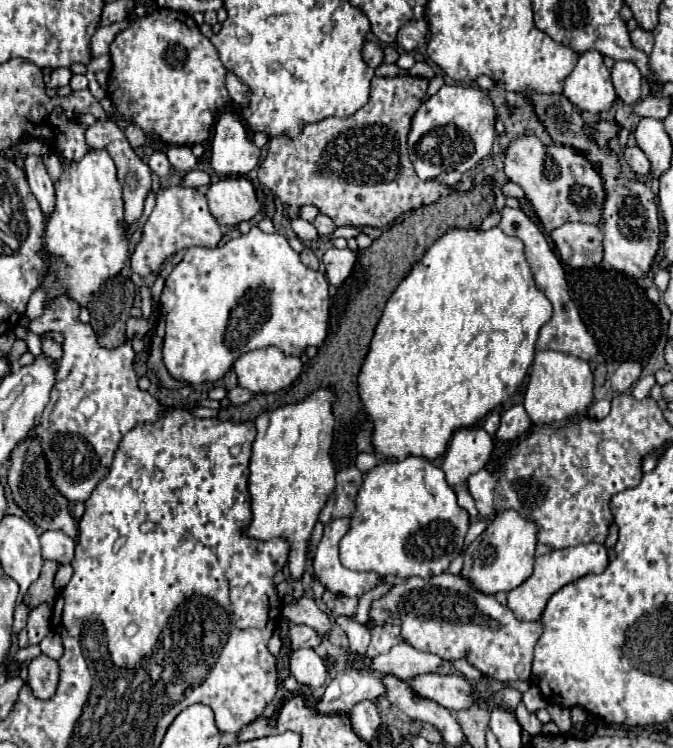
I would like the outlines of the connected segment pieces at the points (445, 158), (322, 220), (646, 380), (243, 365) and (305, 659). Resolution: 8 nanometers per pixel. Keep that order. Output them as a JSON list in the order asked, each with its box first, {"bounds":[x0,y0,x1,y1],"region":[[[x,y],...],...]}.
[{"bounds":[408,84,496,180],"region":[[[444,84],[430,100],[426,100],[412,118],[408,136],[408,152],[416,174],[422,180],[432,180],[440,172],[466,172],[476,166],[492,148],[496,110],[486,92],[472,86]]]},{"bounds":[314,214,336,236],"region":[[[318,214],[316,218],[314,218],[314,228],[318,230],[318,234],[320,236],[328,236],[328,234],[332,234],[334,230],[336,230],[336,226],[334,226],[334,222],[328,218],[328,216],[324,216],[324,214]]]},{"bounds":[632,376,656,400],"region":[[[644,376],[644,378],[640,378],[640,380],[634,384],[634,388],[632,388],[632,396],[634,396],[636,400],[648,398],[654,384],[656,384],[656,378],[654,378],[654,376]]]},{"bounds":[234,346,302,394],"region":[[[266,346],[242,354],[234,362],[238,384],[254,394],[278,392],[296,380],[302,372],[302,360],[288,356],[276,346]]]},{"bounds":[290,648,326,688],"region":[[[302,648],[290,656],[290,674],[310,688],[320,688],[326,682],[326,664],[312,648]]]}]

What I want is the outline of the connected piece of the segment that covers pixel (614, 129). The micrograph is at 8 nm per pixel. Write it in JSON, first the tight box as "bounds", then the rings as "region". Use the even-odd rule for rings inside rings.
{"bounds":[594,122,620,146],"region":[[[598,122],[594,126],[594,138],[600,146],[606,146],[608,140],[618,134],[618,130],[620,130],[620,124],[616,124],[616,122],[612,122],[612,124],[610,122]]]}

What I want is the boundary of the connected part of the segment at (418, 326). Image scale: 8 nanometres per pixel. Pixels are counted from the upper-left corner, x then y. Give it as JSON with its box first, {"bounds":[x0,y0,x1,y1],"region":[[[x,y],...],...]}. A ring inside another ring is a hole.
{"bounds":[358,226,552,460],"region":[[[494,226],[490,230],[480,230],[480,228],[472,228],[472,230],[446,230],[446,234],[440,236],[424,252],[424,256],[412,266],[412,270],[408,272],[408,276],[398,284],[398,288],[394,290],[394,294],[386,302],[384,314],[382,314],[382,318],[380,318],[376,330],[374,330],[370,352],[368,352],[366,360],[364,360],[364,366],[362,366],[360,376],[358,376],[360,398],[364,402],[364,408],[366,408],[368,416],[374,422],[374,434],[372,434],[374,450],[380,452],[380,454],[384,454],[384,456],[388,456],[388,458],[396,458],[396,460],[412,456],[412,454],[422,454],[428,460],[444,456],[444,452],[448,448],[448,442],[450,442],[450,438],[452,438],[452,434],[456,430],[460,430],[462,426],[464,428],[474,426],[492,408],[496,408],[508,396],[512,396],[516,392],[516,388],[522,384],[528,368],[532,366],[532,358],[534,358],[534,352],[536,352],[538,332],[550,320],[550,316],[552,316],[552,304],[548,302],[546,294],[534,282],[534,274],[532,274],[530,264],[526,260],[524,244],[520,242],[520,238],[504,234],[498,226]]]}

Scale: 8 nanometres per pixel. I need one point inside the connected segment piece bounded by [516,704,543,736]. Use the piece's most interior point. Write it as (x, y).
(528, 721)

